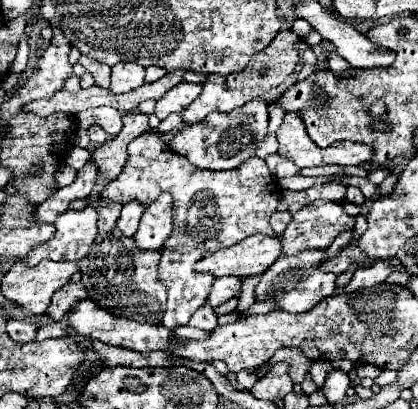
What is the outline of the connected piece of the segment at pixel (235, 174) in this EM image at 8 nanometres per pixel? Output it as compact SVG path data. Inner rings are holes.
M151 130L151 132L135 138L129 144L129 158L127 158L123 172L113 182L109 182L101 194L103 194L103 198L115 200L121 204L127 204L129 200L139 200L143 206L149 206L161 192L169 192L173 196L173 228L175 228L175 232L171 232L171 236L165 240L165 250L161 250L161 262L158 264L159 280L169 288L169 300L167 300L167 310L163 314L163 324L167 328L177 328L177 326L185 326L189 322L189 318L195 314L195 310L209 296L209 290L216 279L211 274L193 270L195 262L201 260L201 252L207 252L207 254L217 252L219 248L233 246L251 234L275 236L273 228L269 224L269 218L277 210L277 204L281 200L281 188L279 188L277 180L269 174L265 160L261 160L257 156L243 162L241 168L233 168L227 172L197 170L183 156L171 152L167 148L167 142L155 130Z

